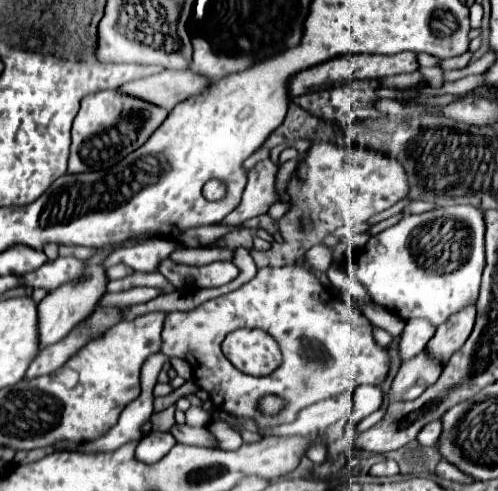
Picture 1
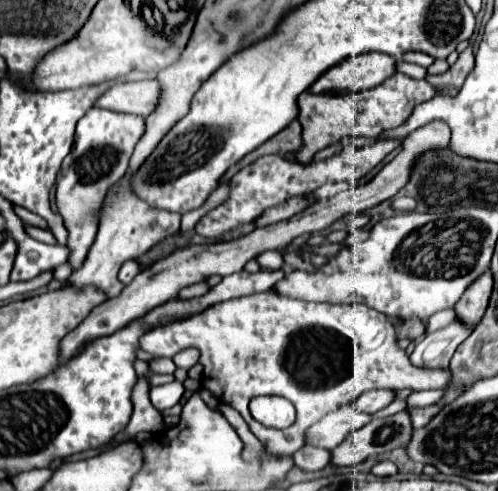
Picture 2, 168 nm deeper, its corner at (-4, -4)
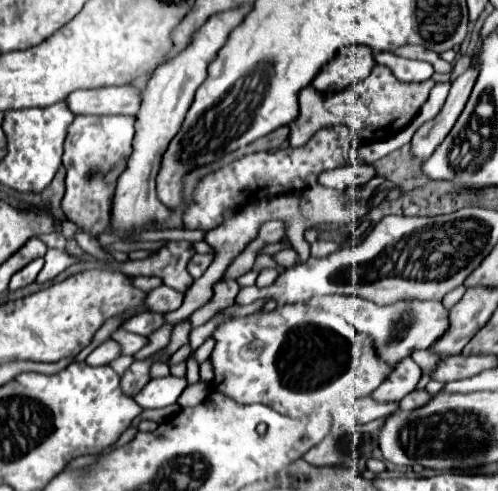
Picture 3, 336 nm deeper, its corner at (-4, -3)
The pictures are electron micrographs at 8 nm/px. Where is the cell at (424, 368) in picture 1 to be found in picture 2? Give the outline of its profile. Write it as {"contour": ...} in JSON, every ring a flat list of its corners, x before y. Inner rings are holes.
{"contour":[[456,318,448,328,440,328,422,338,410,354,410,362,420,368,446,368,452,354,470,336,470,332,472,330]]}

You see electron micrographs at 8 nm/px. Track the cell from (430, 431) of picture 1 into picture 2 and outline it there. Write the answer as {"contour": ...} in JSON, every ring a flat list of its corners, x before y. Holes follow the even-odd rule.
{"contour":[[424,406,424,408,408,408,408,412,410,412,410,416,412,416,412,426,414,428,422,428,422,426,426,426,436,414,438,414,438,410,440,410,440,406]]}

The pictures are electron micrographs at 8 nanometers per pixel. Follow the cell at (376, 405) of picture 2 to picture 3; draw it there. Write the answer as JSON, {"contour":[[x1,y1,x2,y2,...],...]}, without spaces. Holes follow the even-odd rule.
{"contour":[[404,357,390,373,390,377,370,397,380,403,400,401,416,387,416,383,420,381,420,375,422,375,422,369,410,357]]}

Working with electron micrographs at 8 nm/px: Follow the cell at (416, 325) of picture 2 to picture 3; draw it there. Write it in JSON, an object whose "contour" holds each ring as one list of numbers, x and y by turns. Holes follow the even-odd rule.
{"contour":[[356,295,350,297,338,297,340,299,340,315,362,333,368,333,380,353,380,357,390,363,392,367,402,359,408,357,414,349,428,349,448,327,448,311,442,307,440,301,416,301,416,303,396,303,396,307,376,307,374,303,368,303,364,299,356,299]]}

